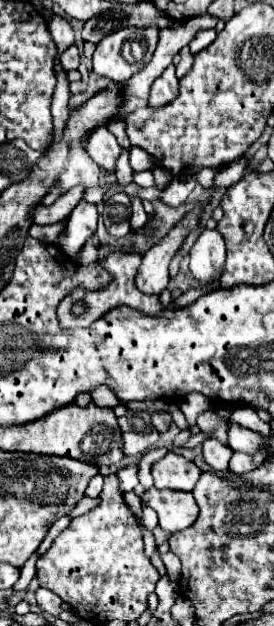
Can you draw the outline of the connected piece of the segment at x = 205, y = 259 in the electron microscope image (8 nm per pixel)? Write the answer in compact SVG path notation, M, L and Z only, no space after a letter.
M204 229L190 249L190 271L202 285L212 285L222 277L226 261L224 239L218 231Z

